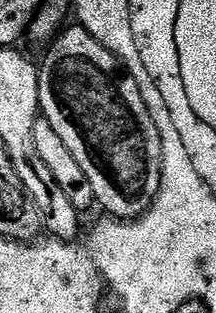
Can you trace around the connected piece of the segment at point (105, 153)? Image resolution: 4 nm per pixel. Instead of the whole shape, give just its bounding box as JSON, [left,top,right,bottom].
[38,26,162,221]

